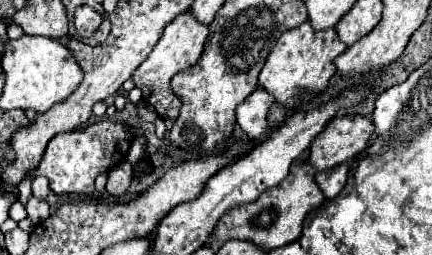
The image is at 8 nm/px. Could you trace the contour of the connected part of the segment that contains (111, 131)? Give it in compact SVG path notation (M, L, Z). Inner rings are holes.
M98 121L88 125L86 129L60 133L50 139L46 153L34 171L34 175L44 175L50 181L50 189L58 195L62 193L94 193L94 179L98 173L110 169L112 165L122 161L128 153L132 143L134 129L128 123L112 123L112 121Z

